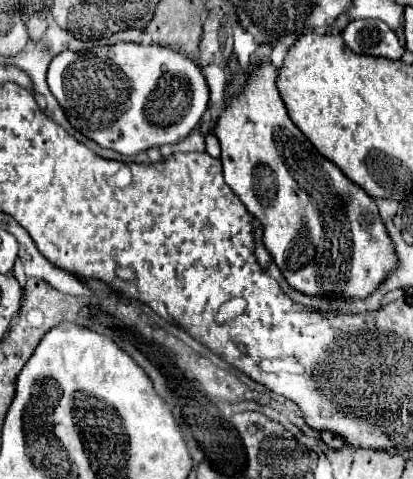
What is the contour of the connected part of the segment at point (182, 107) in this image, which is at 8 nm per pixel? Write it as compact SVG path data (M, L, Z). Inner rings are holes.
M113 43L103 47L93 47L87 51L61 51L53 57L47 83L53 91L55 99L65 109L69 123L99 143L101 147L115 149L123 155L137 155L139 151L147 151L149 147L171 145L185 139L201 121L209 105L209 85L203 77L201 65L191 57L185 57L171 47L161 47L157 43Z

